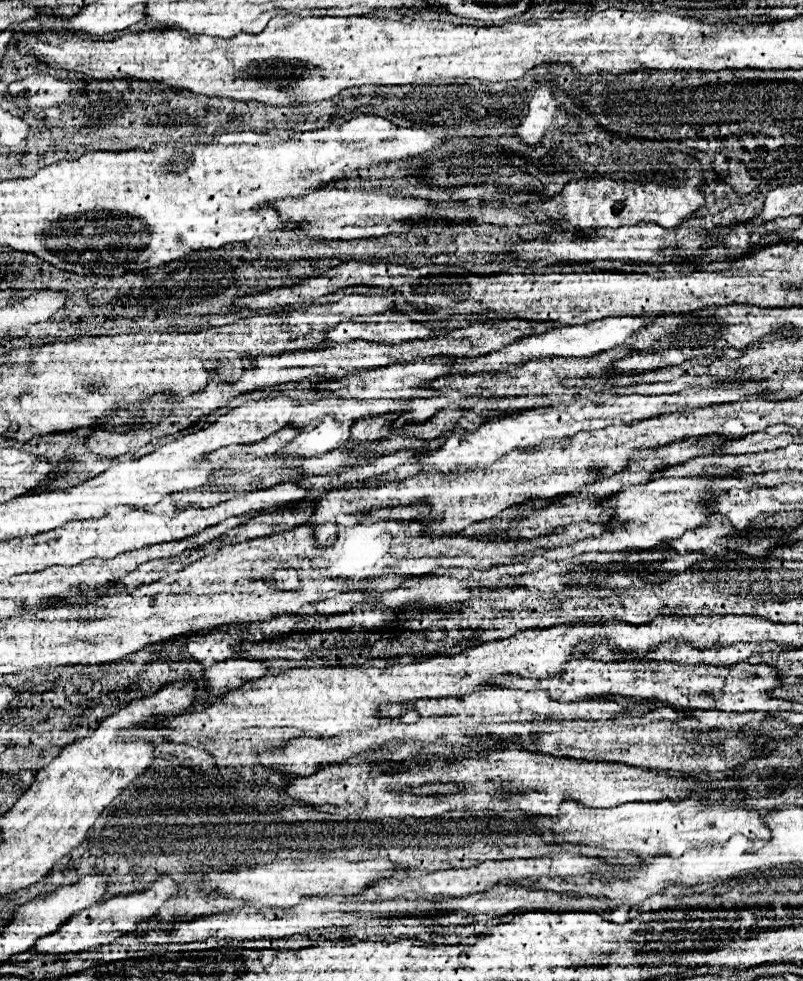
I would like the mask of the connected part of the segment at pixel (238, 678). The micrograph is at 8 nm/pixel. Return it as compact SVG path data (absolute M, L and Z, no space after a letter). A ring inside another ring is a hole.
M236 658L236 660L224 660L220 664L206 668L206 681L208 688L214 694L224 694L228 690L242 686L242 682L264 676L266 672L268 672L266 662Z

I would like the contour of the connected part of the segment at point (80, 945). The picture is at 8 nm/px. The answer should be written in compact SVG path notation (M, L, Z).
M76 912L56 934L40 938L40 942L34 944L34 950L38 954L76 954L100 946L96 944L100 928L90 928L84 920L86 916Z

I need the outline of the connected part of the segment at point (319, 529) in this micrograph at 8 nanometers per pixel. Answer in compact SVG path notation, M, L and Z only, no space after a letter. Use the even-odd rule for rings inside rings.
M316 524L316 534L318 534L318 542L322 542L322 546L328 546L330 542L334 542L338 532L336 524Z

